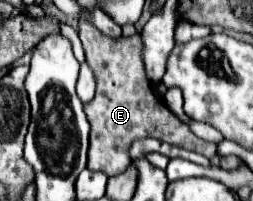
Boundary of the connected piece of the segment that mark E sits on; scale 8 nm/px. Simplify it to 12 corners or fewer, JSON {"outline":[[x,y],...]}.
{"outline":[[78,20],[96,96],[88,168],[114,176],[132,140],[216,156],[154,94],[140,34]]}

